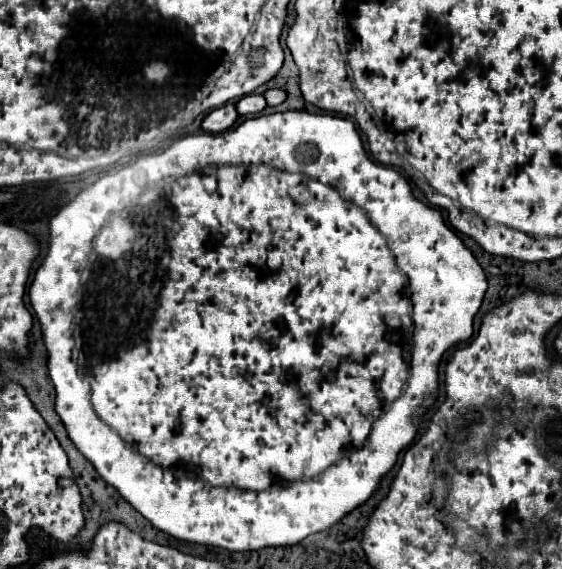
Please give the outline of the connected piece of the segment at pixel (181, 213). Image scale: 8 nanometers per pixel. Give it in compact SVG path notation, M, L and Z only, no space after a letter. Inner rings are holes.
M306 111L276 112L250 117L242 121L238 127L228 129L224 133L184 136L186 134L176 129L176 133L172 135L168 133L168 137L156 143L152 149L146 149L136 155L126 155L116 163L112 163L110 167L96 169L108 173L104 173L98 181L94 181L86 189L82 189L48 223L48 251L34 273L34 281L28 289L28 297L38 317L44 337L44 347L48 352L46 365L48 365L48 375L56 389L56 413L62 419L68 437L72 439L76 449L94 465L96 473L108 485L112 485L156 529L182 541L214 545L228 551L256 551L272 545L296 545L312 533L330 529L352 509L366 503L378 491L382 479L396 465L400 451L414 441L420 429L422 415L426 415L426 411L438 399L438 365L442 355L450 347L468 341L474 333L472 323L486 293L486 275L478 265L478 261L474 259L472 251L444 223L442 213L434 207L428 207L426 203L420 203L420 199L414 197L408 181L396 169L382 167L380 163L374 163L366 155L366 151L362 149L359 132L349 118L314 115ZM226 163L266 163L266 165L236 167ZM286 171L300 171L312 179L318 179L320 183L306 181L300 173L286 173ZM398 267L406 273L410 283L414 321L410 319L406 277ZM78 295L82 295L82 315L84 315L80 323L82 351L80 345L76 345L74 341L74 323L72 323ZM412 335L414 335L414 347L412 347L410 375L408 375ZM382 407L384 409L390 407L390 409L378 419ZM106 425L110 425L132 449L142 453L146 459L142 459L142 455L138 455L136 451L130 451L130 447L126 447L126 443L122 443L122 439L118 439L118 435L114 435L114 431L110 431L110 427ZM350 443L352 447L356 449L360 447L360 449L358 451L344 449Z

